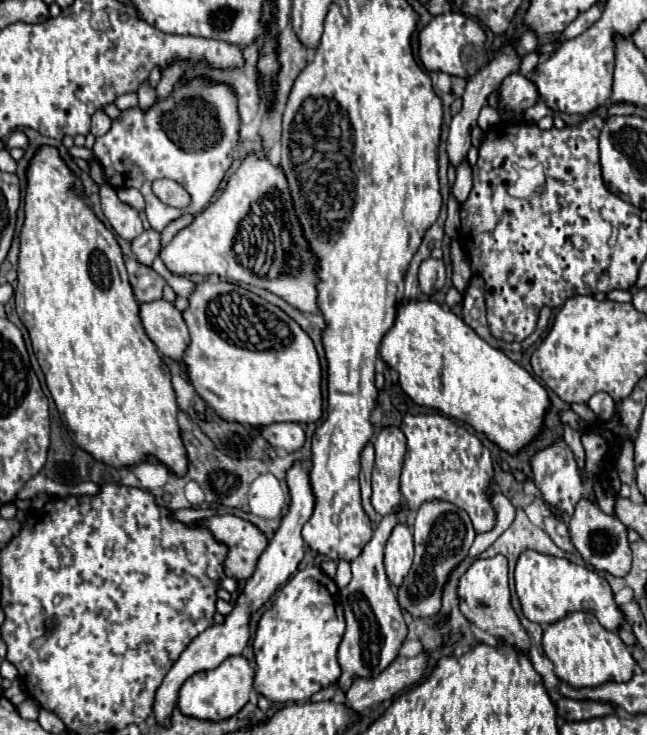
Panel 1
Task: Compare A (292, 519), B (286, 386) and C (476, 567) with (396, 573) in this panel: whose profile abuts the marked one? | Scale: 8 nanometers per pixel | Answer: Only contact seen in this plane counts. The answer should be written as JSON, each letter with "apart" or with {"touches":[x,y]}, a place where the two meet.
{"A":"apart","B":"apart","C":"apart"}

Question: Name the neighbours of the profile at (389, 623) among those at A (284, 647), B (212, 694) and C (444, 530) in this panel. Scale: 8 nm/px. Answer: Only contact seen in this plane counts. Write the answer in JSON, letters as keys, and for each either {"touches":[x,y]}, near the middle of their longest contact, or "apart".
{"A":{"touches":[342,635]},"B":"apart","C":{"touches":[397,599]}}

